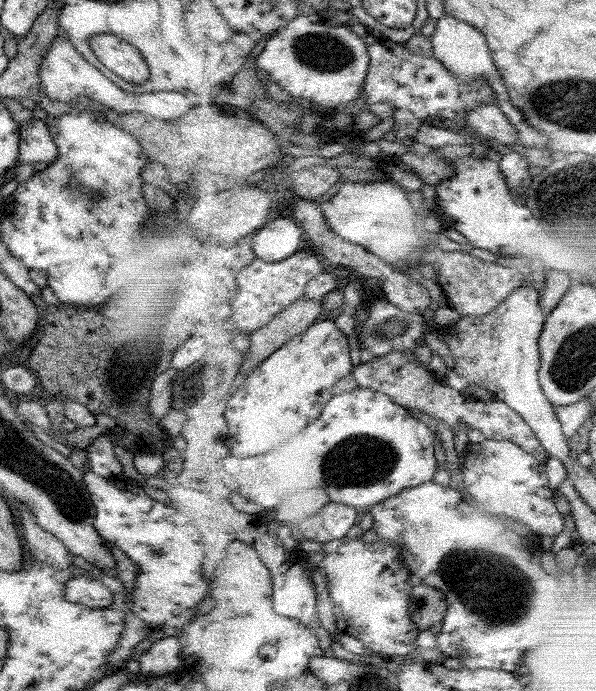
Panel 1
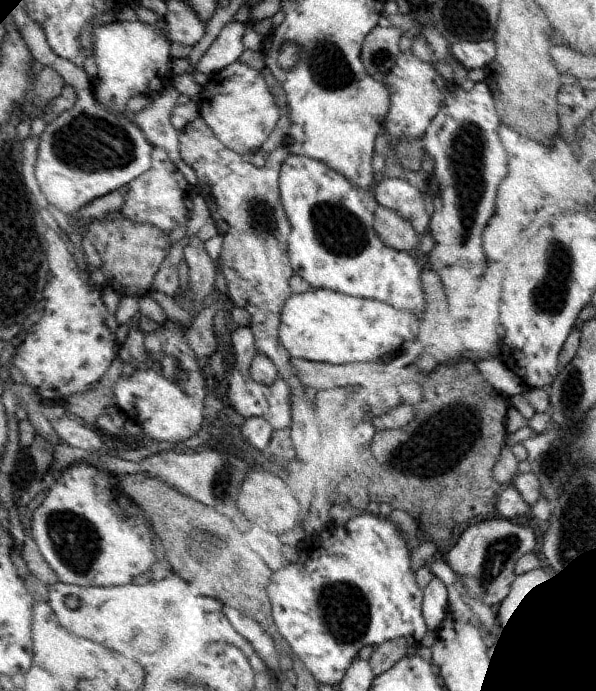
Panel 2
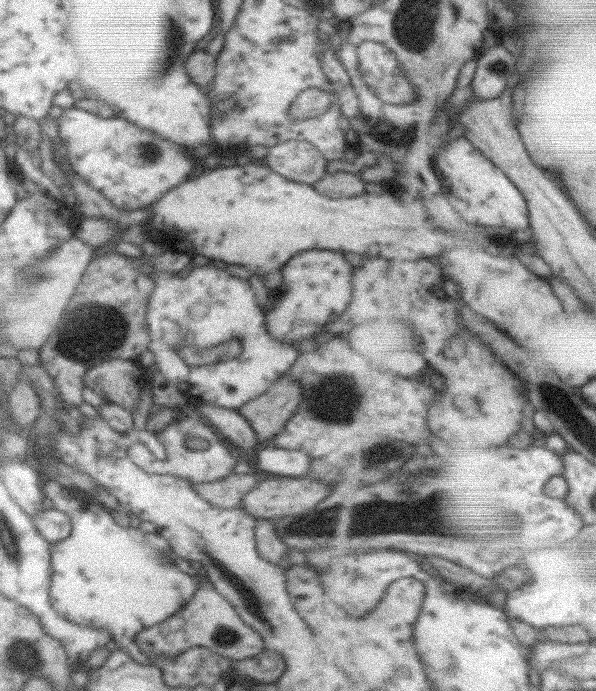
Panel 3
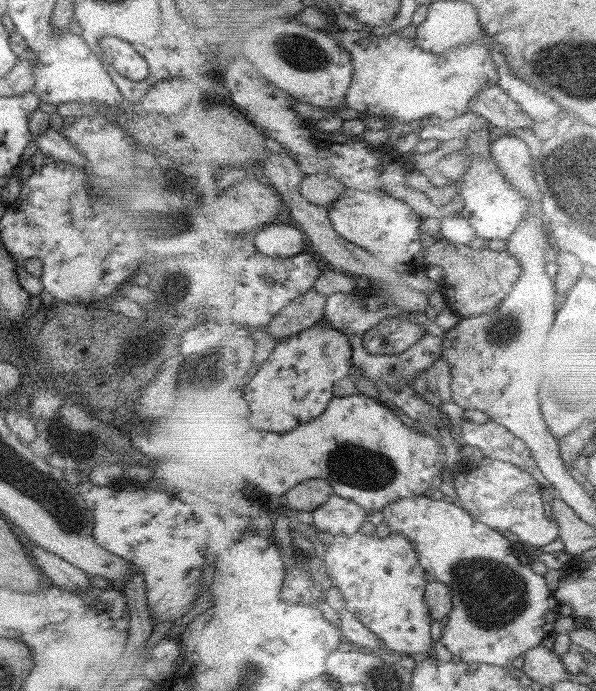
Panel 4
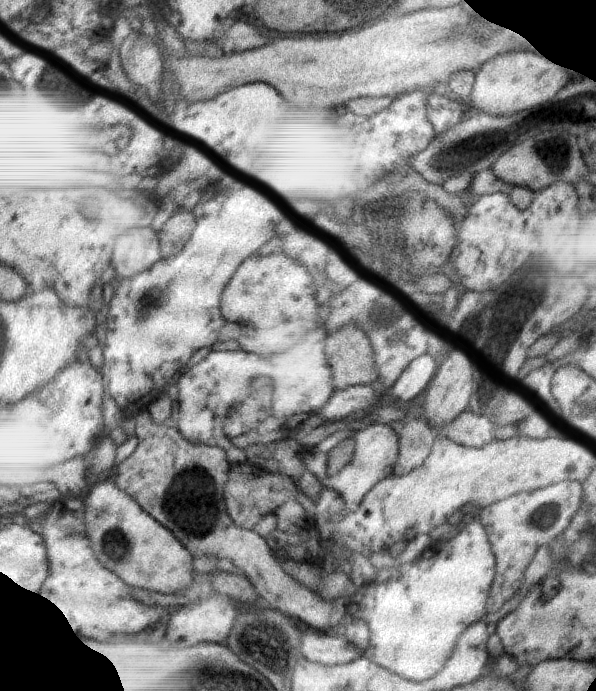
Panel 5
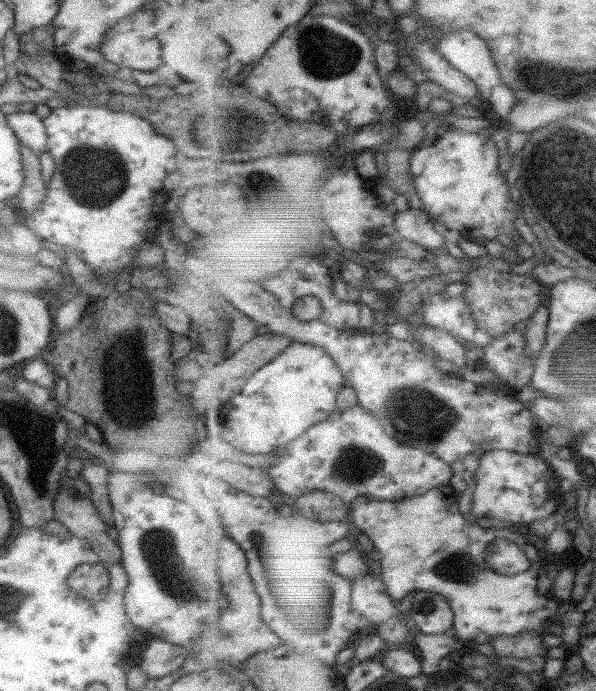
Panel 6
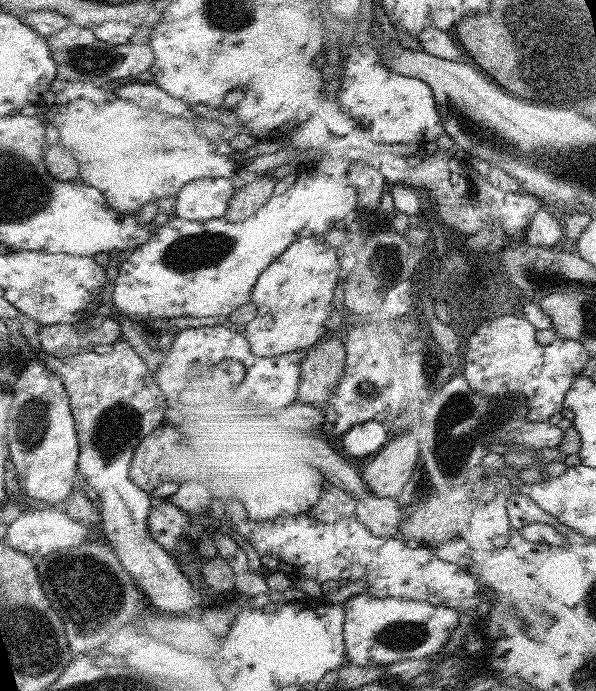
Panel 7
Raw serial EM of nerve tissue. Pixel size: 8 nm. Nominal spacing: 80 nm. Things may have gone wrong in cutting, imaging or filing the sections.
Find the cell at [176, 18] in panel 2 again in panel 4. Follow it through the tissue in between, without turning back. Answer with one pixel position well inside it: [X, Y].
[499, 365]

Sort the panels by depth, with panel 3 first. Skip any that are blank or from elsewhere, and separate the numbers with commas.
3, 5, 7, 4, 1, 2, 6

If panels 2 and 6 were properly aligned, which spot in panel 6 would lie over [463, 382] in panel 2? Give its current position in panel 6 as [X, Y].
[156, 433]

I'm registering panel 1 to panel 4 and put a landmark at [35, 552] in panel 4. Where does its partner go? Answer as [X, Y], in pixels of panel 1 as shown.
[31, 537]

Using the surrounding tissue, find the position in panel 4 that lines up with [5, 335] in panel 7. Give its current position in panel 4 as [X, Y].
[560, 478]

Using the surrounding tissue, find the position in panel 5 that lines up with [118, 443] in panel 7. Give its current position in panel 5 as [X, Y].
[203, 507]

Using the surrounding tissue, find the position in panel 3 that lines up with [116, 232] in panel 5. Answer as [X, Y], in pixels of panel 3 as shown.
[304, 136]

